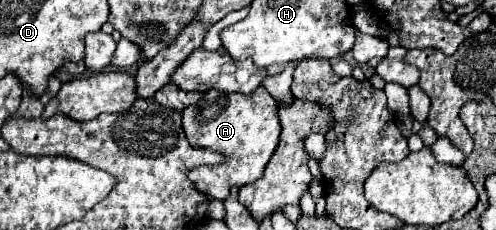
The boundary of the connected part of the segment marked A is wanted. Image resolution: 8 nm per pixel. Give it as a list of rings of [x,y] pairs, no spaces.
[[[262,86],[252,94],[210,90],[196,106],[192,104],[182,110],[182,128],[192,148],[208,148],[226,158],[224,166],[196,166],[188,172],[188,180],[202,194],[212,200],[224,200],[228,196],[228,188],[240,188],[262,176],[280,138],[278,104]]]

